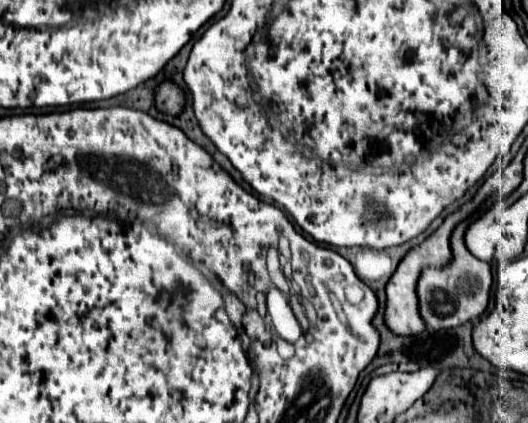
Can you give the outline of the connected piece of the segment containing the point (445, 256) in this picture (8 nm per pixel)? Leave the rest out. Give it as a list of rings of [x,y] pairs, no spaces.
[[[463,210],[463,212],[455,212],[451,214],[443,226],[433,234],[429,236],[423,244],[411,248],[403,260],[399,262],[395,274],[391,276],[391,280],[387,282],[387,310],[385,310],[385,320],[387,320],[387,326],[395,332],[395,334],[401,334],[401,336],[413,336],[413,334],[419,334],[427,328],[425,320],[421,318],[419,314],[419,296],[417,296],[417,280],[421,278],[423,270],[425,268],[445,268],[447,264],[451,264],[453,260],[453,254],[451,254],[451,234],[455,230],[455,226],[459,222],[463,222],[469,214],[473,214],[475,210]]]

